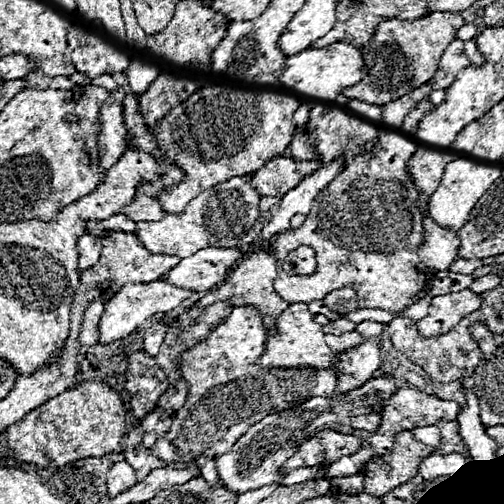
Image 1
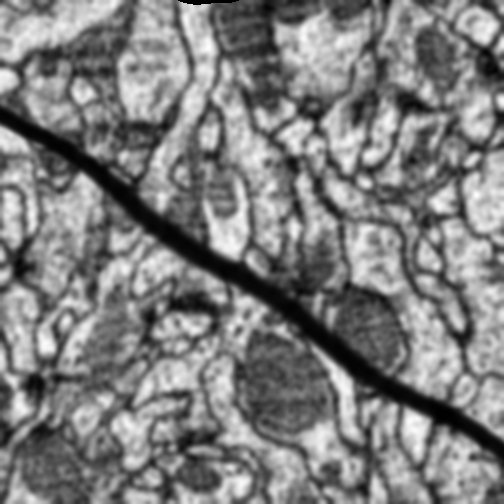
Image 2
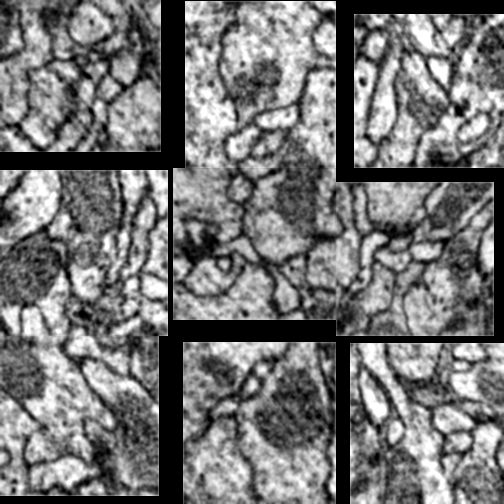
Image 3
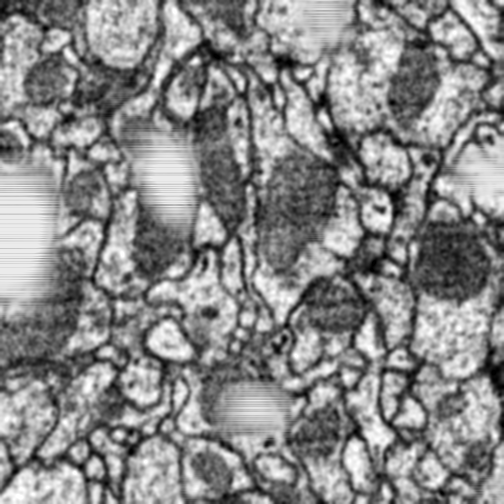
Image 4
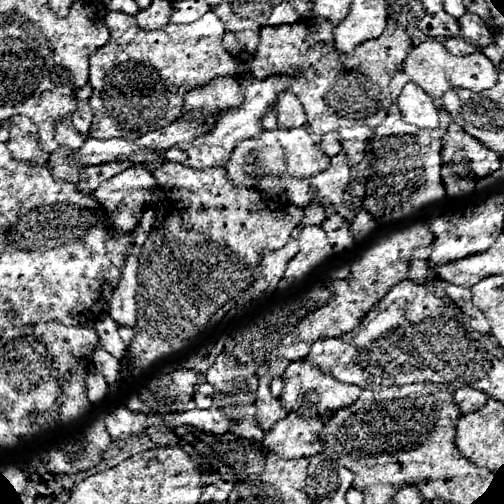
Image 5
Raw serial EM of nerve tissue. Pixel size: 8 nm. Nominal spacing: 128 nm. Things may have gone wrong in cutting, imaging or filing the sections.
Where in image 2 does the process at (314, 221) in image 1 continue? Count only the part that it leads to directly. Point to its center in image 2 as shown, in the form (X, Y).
(284, 392)

